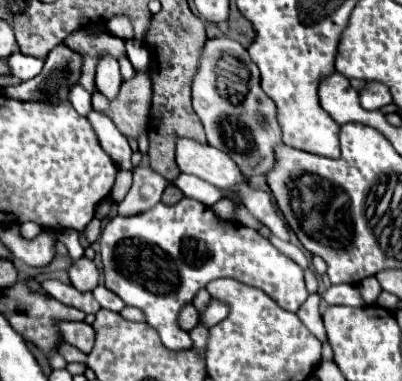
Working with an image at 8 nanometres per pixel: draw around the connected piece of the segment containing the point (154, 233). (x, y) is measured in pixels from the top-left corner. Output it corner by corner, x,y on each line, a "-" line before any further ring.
182,198
174,206
166,206
164,202
158,202
154,208
136,216
114,216
102,228
100,254
102,254
102,270
104,270
106,288
116,292
124,300
126,306
134,306
142,310
146,316
146,324
158,332
162,344
168,350
192,348
192,338
188,336
188,332
178,328
178,312
186,302
192,302
196,292
204,288
210,280
234,278
242,284
260,288
280,308
288,312
298,312
300,306
308,298
302,268
296,262
292,262
288,256
284,256
280,250
276,250
268,242
268,238
264,238
256,230
242,228
240,224
218,220
218,216
208,206
190,198

